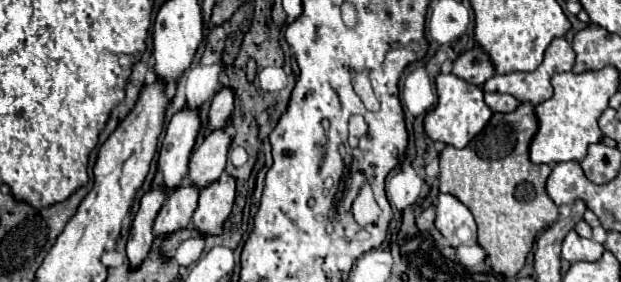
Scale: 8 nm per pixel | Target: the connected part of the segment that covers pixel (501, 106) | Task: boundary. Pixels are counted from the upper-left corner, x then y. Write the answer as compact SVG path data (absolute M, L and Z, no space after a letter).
M485 93L485 103L491 107L491 111L511 113L513 109L519 107L521 101L517 101L513 95L503 95L503 93Z

